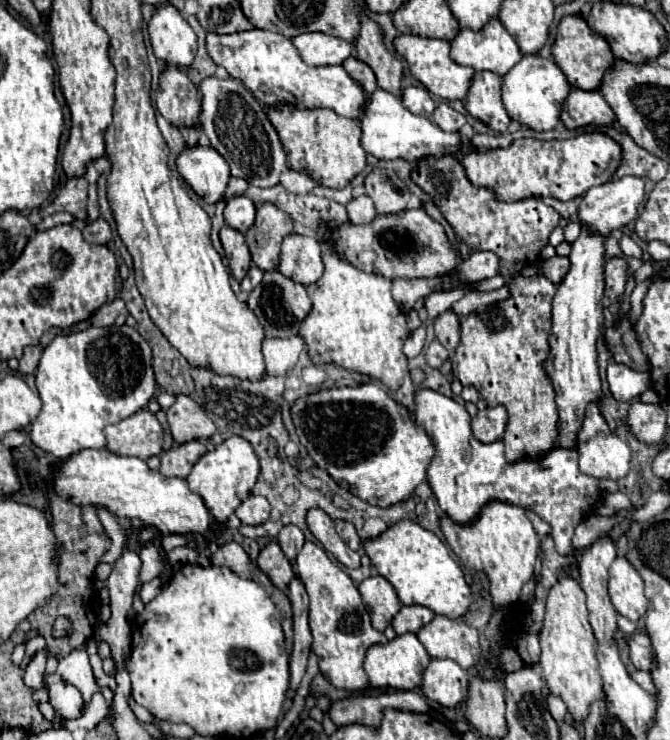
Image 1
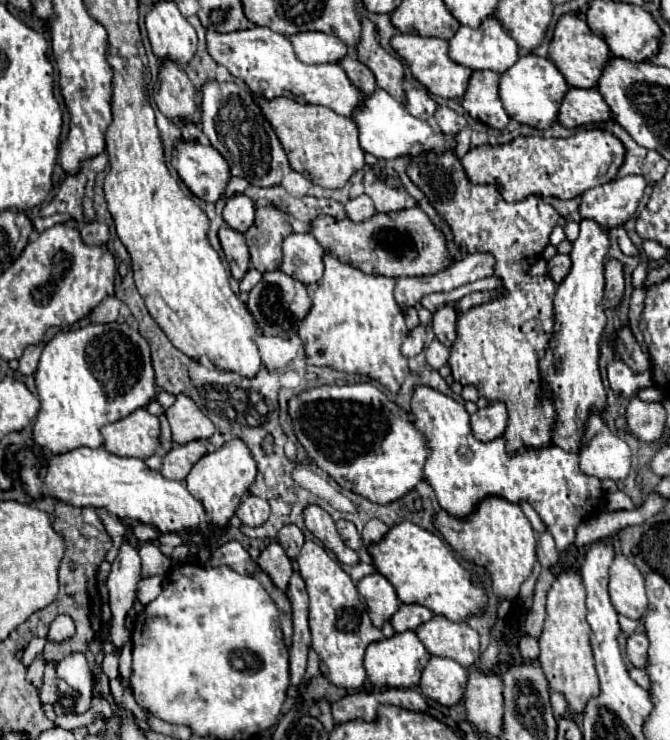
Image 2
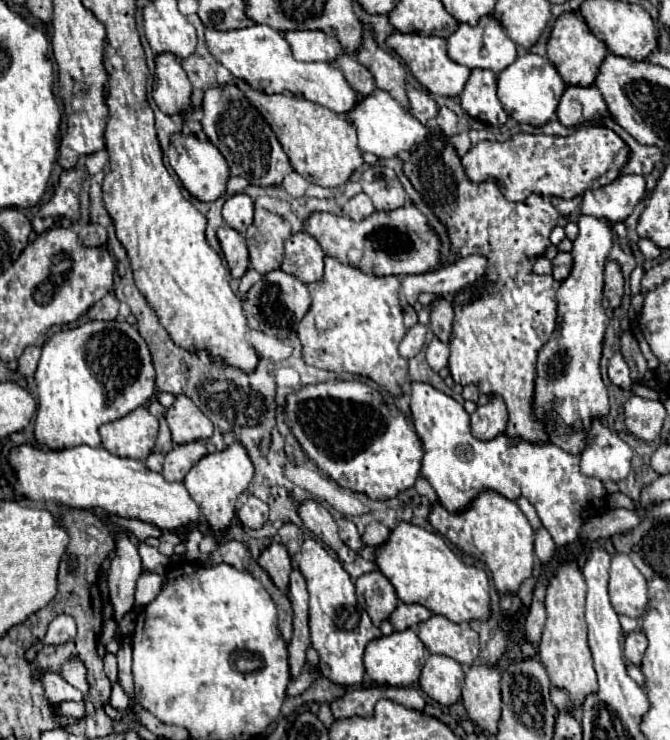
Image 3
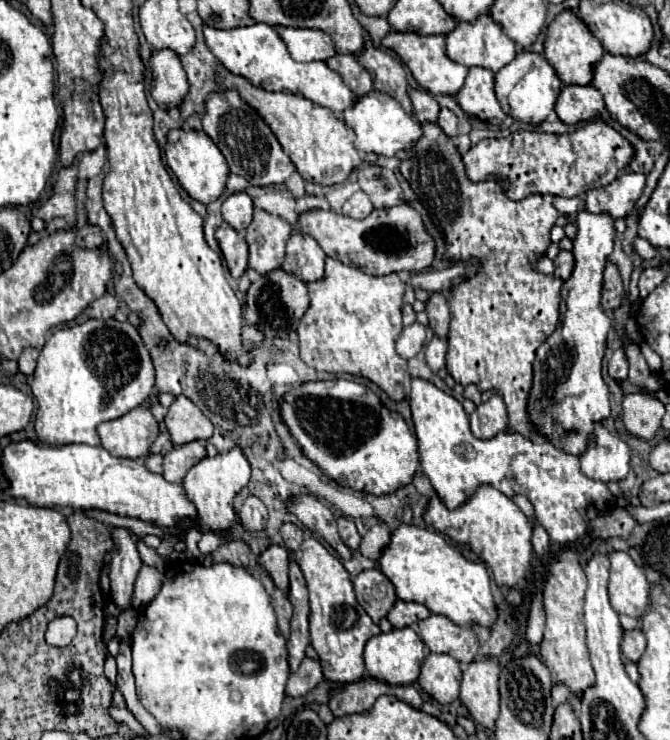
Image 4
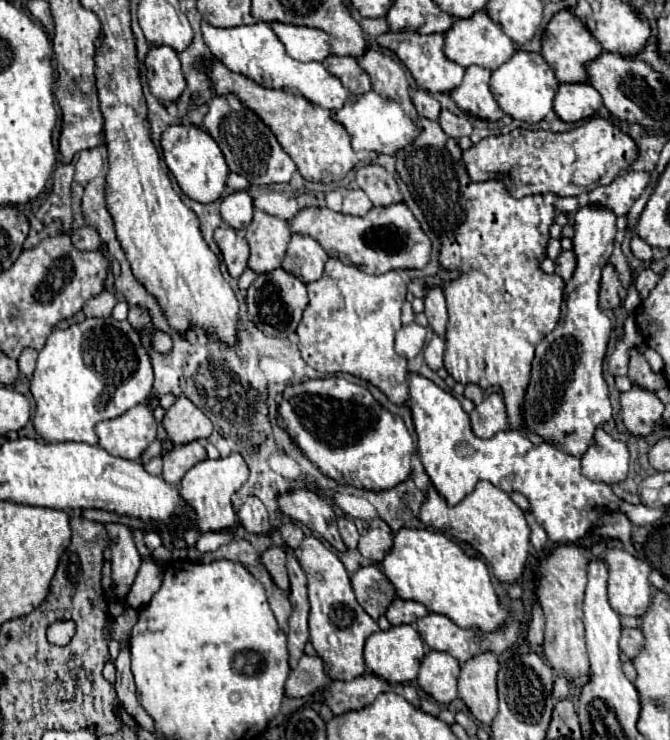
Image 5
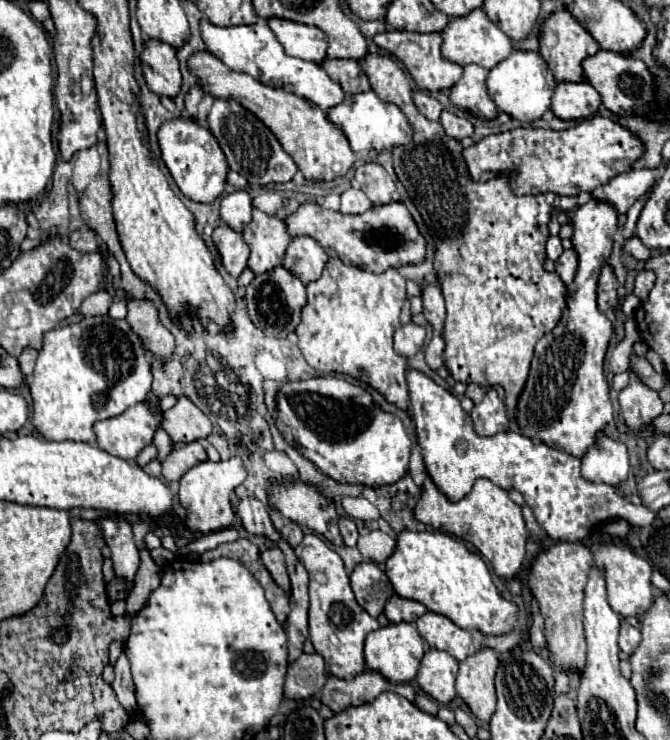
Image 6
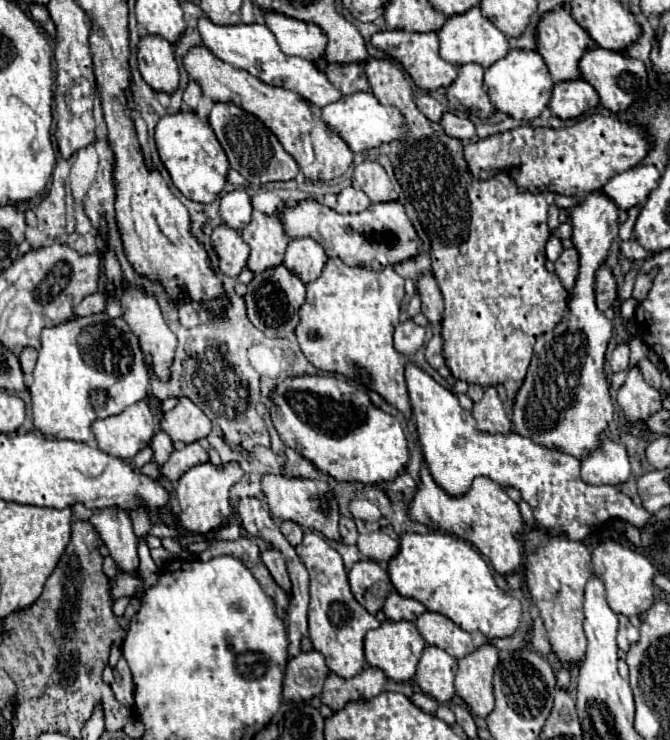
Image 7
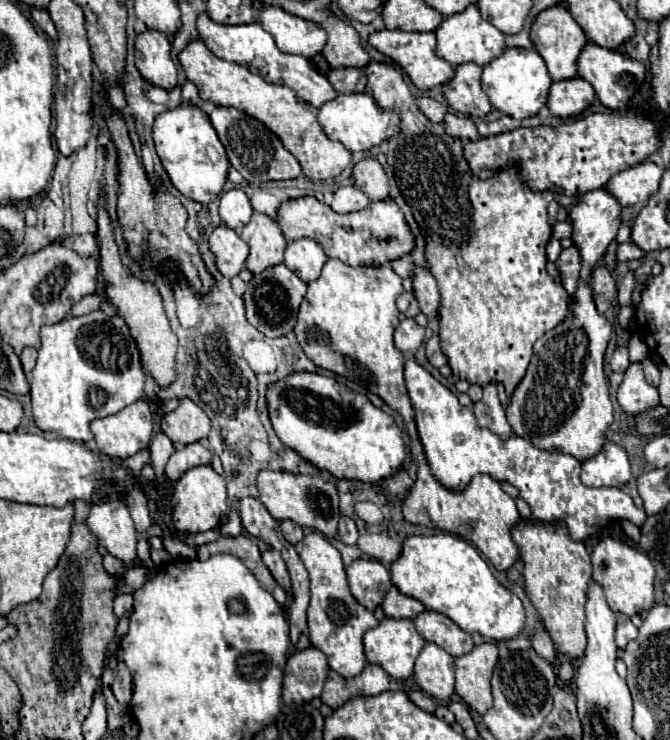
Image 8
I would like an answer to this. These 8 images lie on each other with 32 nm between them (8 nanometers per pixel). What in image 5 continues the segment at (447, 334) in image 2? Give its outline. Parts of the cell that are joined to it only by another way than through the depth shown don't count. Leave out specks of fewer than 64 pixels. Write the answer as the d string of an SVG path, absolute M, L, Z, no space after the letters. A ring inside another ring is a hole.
M440 286L434 288L426 288L426 296L424 296L424 314L430 322L430 328L444 338L446 332L446 322L448 322L448 310L446 310L446 300L444 300L444 292Z

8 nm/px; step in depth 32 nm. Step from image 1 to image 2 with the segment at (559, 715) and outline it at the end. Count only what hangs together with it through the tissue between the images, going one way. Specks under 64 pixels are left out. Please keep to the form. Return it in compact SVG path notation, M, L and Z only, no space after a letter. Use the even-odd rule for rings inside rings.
M550 690L550 702L552 702L552 708L554 708L556 718L560 718L560 716L564 716L564 712L568 712L568 704L566 704L566 700L564 700L562 694Z

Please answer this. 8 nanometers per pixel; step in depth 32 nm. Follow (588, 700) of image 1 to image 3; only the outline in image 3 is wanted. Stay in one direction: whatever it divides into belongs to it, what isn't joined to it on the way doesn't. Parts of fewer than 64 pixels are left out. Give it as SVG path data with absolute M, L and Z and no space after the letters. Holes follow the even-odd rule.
M574 560L562 562L556 568L556 574L550 578L546 588L546 626L544 626L542 640L538 644L540 662L546 666L552 686L568 690L570 700L576 706L584 702L584 696L596 692L598 686L592 666L592 654L586 640L584 596L586 596L586 580L582 570Z

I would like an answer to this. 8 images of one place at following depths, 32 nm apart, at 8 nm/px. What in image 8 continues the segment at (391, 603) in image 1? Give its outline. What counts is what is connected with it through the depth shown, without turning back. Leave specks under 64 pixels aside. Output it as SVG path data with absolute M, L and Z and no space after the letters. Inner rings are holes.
M358 558L348 568L348 584L354 598L370 612L374 612L376 606L380 606L382 598L392 586L390 570L382 562L374 558Z

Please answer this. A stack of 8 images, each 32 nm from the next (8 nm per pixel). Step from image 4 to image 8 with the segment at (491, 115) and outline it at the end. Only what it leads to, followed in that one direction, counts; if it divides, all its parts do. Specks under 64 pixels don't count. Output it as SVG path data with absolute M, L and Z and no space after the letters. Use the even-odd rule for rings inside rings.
M462 64L456 68L454 78L442 86L444 100L456 112L466 116L486 116L490 112L490 100L480 84L482 66L478 64Z

